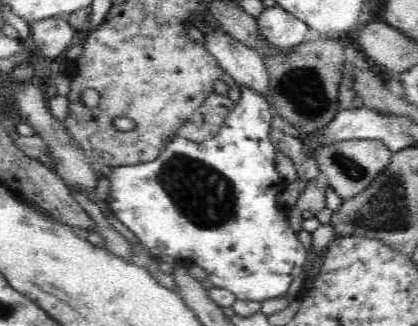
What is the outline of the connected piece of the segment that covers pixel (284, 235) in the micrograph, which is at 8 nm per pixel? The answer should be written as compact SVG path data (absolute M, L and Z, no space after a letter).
M240 85L241 98L235 103L235 108L228 114L227 121L219 129L214 137L206 141L188 141L181 135L172 135L166 139L166 147L154 161L142 162L136 165L114 166L114 169L107 171L106 176L110 178L110 193L108 193L107 205L112 209L115 216L134 233L140 243L148 249L157 260L166 261L170 265L202 267L207 274L206 279L212 282L213 287L226 288L242 301L264 301L284 297L292 285L292 281L302 273L304 261L306 261L307 249L302 245L297 233L292 230L286 210L280 208L278 195L282 193L282 187L287 181L280 177L276 170L274 160L275 147L270 140L271 120L270 104L262 96L254 93L249 87Z

